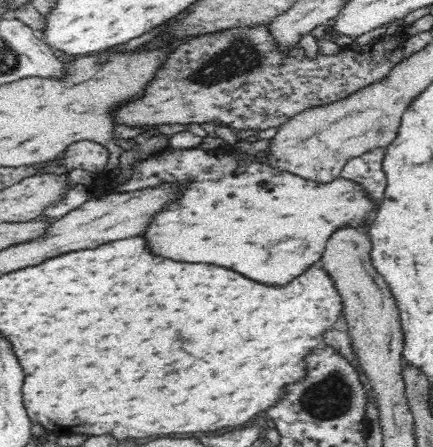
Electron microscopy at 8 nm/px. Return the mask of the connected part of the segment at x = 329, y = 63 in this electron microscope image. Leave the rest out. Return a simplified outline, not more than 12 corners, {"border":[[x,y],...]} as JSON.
{"border":[[266,25],[179,45],[115,125],[279,127],[403,59],[281,52]]}

